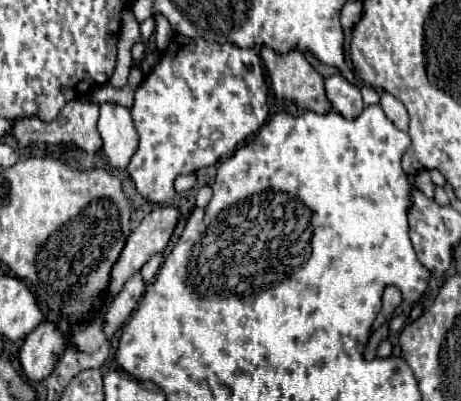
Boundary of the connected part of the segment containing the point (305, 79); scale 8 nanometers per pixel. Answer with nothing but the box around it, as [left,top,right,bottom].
[260,48,332,114]

